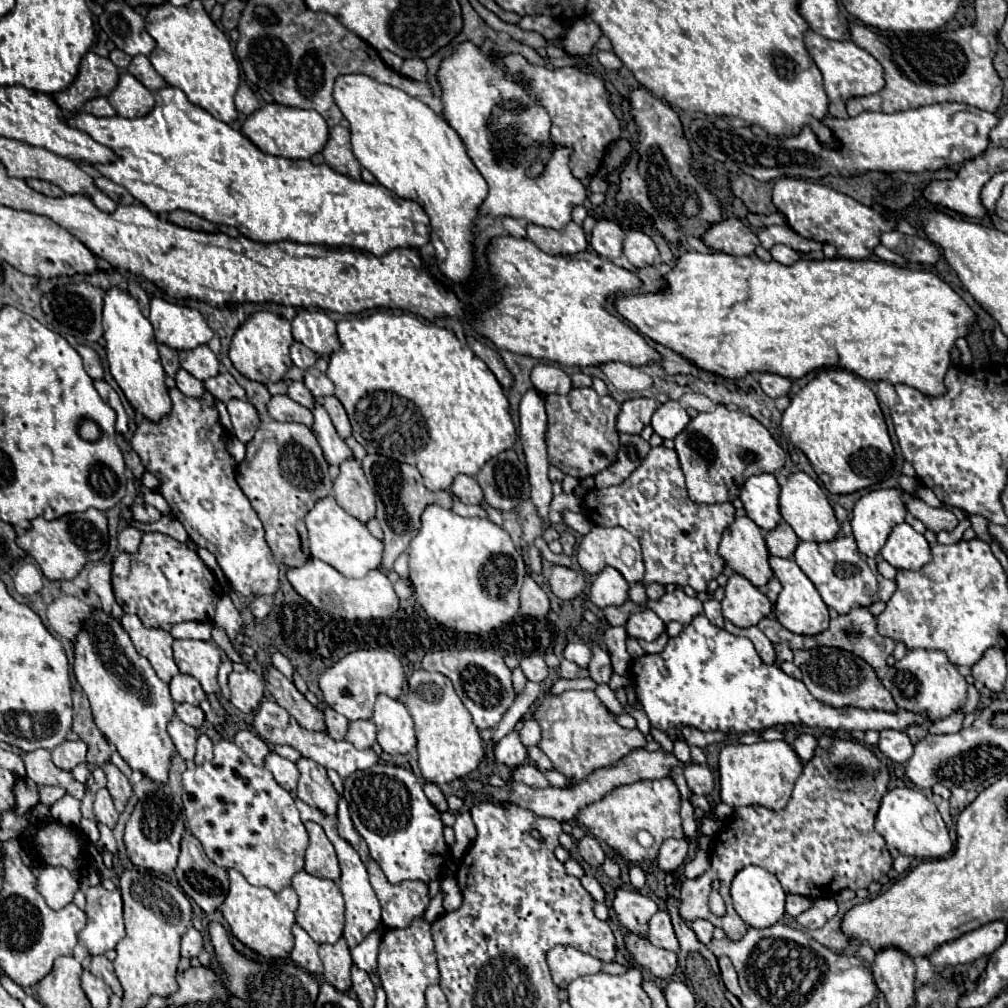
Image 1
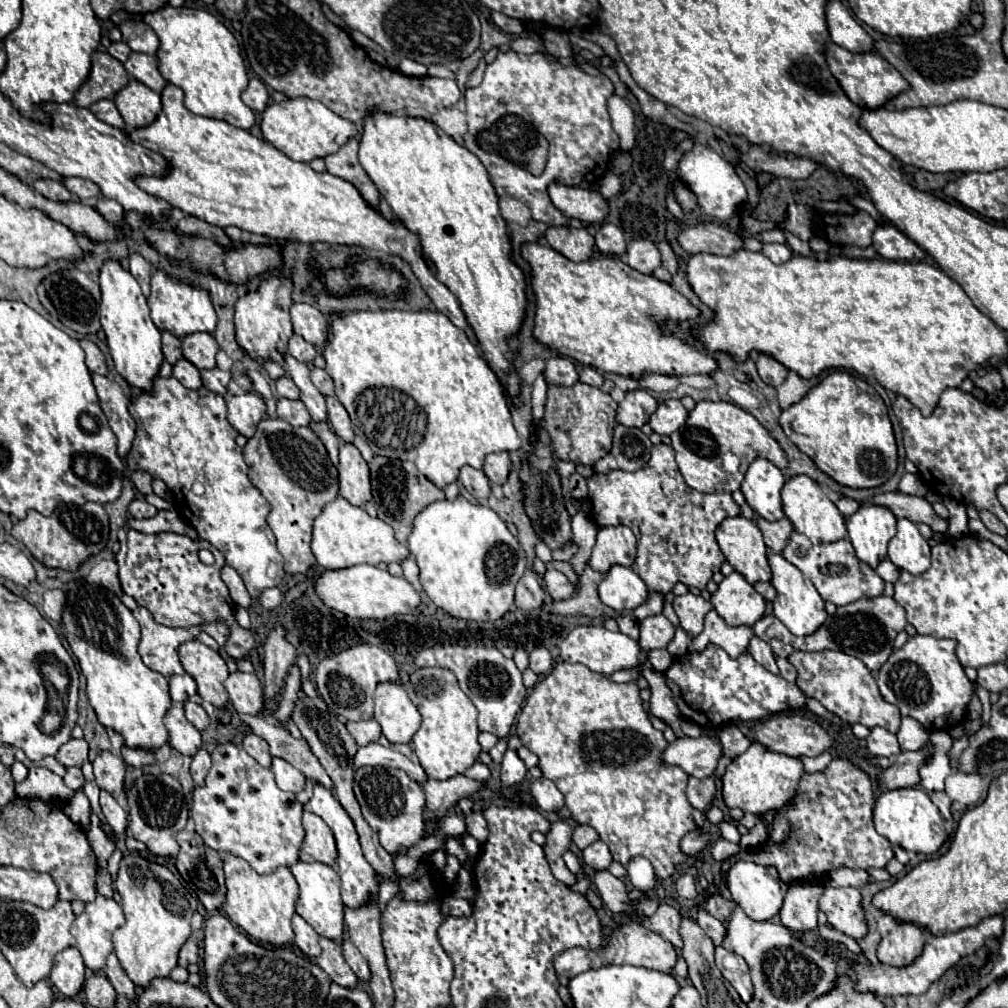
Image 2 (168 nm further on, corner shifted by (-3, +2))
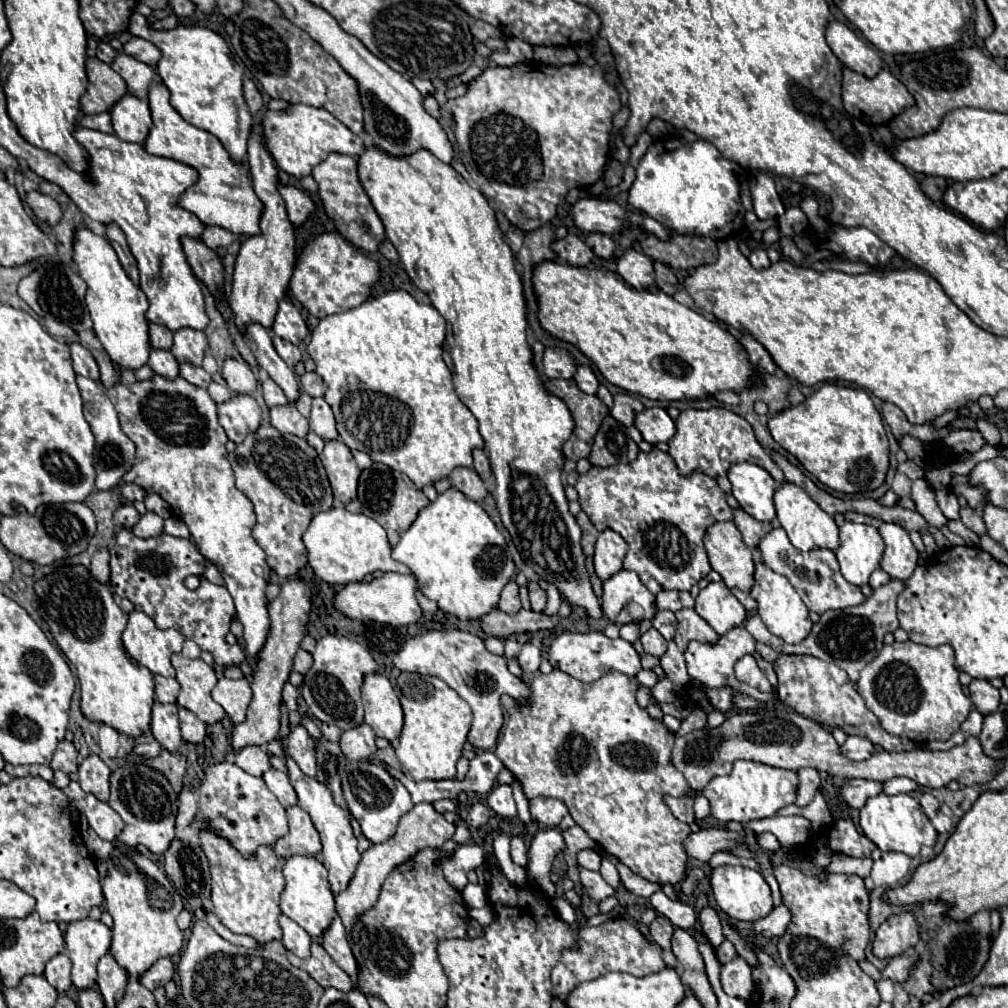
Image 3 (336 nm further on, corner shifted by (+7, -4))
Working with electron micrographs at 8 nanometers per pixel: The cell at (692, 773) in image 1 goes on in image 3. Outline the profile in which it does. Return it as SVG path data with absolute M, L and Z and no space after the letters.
M667 797L667 805L669 805L671 813L679 821L683 821L687 825L693 825L695 823L695 817L693 817L693 799L691 797L679 797L679 799Z

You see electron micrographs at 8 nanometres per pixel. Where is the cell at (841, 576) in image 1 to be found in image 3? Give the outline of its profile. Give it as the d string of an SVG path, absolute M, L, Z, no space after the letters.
M775 527L771 529L757 545L757 549L761 551L763 563L773 569L779 575L785 575L791 585L797 589L797 593L801 595L801 599L805 601L805 605L809 607L809 611L815 611L817 615L829 611L829 609L843 609L843 601L841 601L841 593L837 583L833 581L833 573L839 571L835 553L829 549L813 549L809 553L801 553L799 549L795 549L787 537L787 533L783 531L783 527Z

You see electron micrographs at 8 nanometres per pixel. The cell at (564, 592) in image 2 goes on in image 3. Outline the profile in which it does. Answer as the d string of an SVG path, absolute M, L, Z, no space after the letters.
M531 581L531 583L527 585L527 589L529 589L529 603L531 603L531 609L537 611L537 613L541 613L541 611L545 609L545 603L547 603L545 591L543 591L543 589L539 587L539 583L535 583L535 581Z

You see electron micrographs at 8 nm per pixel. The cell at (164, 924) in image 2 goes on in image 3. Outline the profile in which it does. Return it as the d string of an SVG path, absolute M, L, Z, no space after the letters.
M121 841L113 843L107 859L107 875L101 883L105 895L105 909L113 917L111 955L127 969L129 975L143 975L161 957L173 957L183 947L183 931L177 927L177 915L183 901L167 875L147 857Z

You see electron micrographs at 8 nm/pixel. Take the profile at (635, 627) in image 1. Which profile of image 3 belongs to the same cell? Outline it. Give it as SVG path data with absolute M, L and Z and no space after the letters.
M653 627L641 635L641 645L643 645L645 653L649 653L653 657L661 657L667 651L665 637L657 629L653 629Z

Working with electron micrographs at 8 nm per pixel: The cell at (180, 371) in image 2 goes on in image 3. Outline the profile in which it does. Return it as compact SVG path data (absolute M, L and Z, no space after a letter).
M149 347L149 367L167 379L175 379L179 375L179 363L171 355L171 351Z

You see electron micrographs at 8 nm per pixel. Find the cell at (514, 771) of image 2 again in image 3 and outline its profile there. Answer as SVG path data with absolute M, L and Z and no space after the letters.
M497 785L489 795L487 795L487 805L505 819L513 819L517 815L515 809L515 801L511 795L511 787L509 785Z

